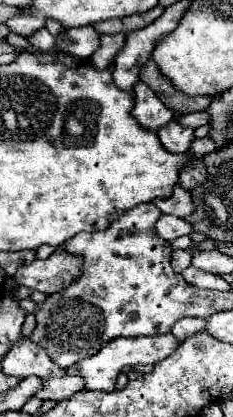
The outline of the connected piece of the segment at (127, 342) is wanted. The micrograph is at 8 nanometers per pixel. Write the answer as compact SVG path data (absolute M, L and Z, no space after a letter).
M171 333L151 335L151 337L121 337L121 339L113 339L113 343L107 343L97 355L87 357L87 359L83 359L81 363L77 363L79 375L81 375L83 381L85 381L83 389L89 389L89 391L113 391L113 389L115 389L115 381L117 381L119 373L123 371L123 367L159 363L159 361L165 359L177 345L179 345L179 341L177 341Z

